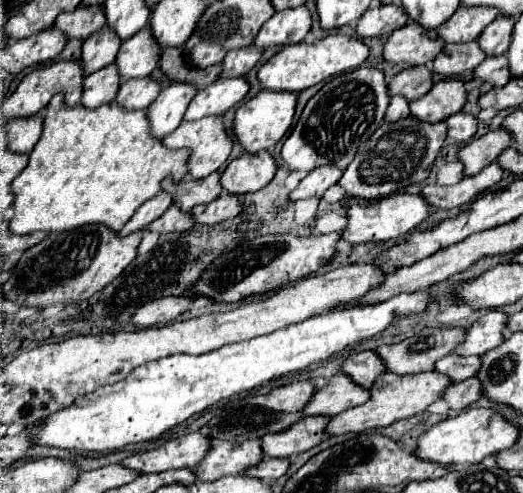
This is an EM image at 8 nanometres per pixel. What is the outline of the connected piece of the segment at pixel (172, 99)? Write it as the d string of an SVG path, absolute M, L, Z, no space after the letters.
M171 84L149 104L145 114L151 126L153 138L163 140L181 124L187 104L195 94L197 90L189 84Z

